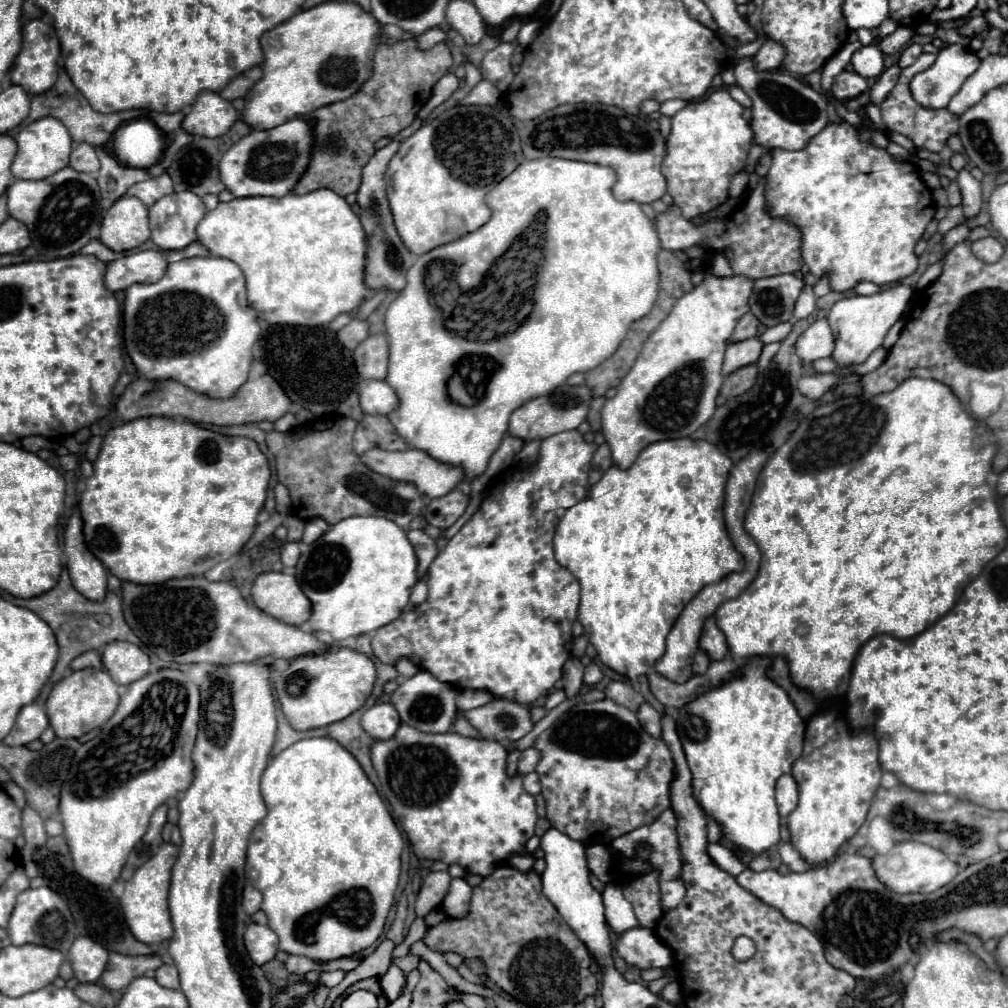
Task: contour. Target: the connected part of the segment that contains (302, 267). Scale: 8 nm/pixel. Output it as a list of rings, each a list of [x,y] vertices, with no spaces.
[[[316,189],[306,195],[242,197],[218,203],[216,209],[204,215],[196,233],[198,243],[212,255],[230,259],[242,269],[246,277],[248,305],[270,325],[328,325],[340,313],[350,313],[372,295],[364,285],[364,229],[344,197],[330,189]]]

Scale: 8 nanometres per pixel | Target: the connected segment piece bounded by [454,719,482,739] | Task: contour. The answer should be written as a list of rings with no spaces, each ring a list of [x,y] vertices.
[[[456,719],[456,721],[454,721],[454,729],[456,729],[460,735],[464,735],[464,737],[482,739],[482,737],[480,737],[480,733],[478,733],[476,729],[472,729],[472,725],[470,725],[466,719]]]

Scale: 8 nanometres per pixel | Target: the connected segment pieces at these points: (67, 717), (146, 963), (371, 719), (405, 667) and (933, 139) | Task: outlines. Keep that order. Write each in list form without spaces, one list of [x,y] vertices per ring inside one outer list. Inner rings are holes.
[[[80,669],[70,673],[68,677],[64,677],[52,687],[44,707],[56,737],[78,739],[84,733],[96,727],[102,727],[104,721],[112,717],[112,713],[118,707],[118,685],[112,681],[112,677],[104,669]]]
[[[110,953],[108,967],[102,975],[102,985],[110,991],[124,989],[132,979],[146,975],[148,971],[154,971],[162,965],[158,955],[140,955],[140,957],[128,957],[120,953]]]
[[[378,703],[362,713],[362,727],[374,739],[388,739],[396,733],[400,717],[392,703]]]
[[[400,659],[394,667],[396,667],[396,671],[398,671],[402,677],[412,677],[412,675],[418,671],[418,667],[416,667],[410,659]]]
[[[922,53],[914,65],[910,67],[904,67],[902,73],[900,73],[900,79],[896,83],[896,87],[890,91],[890,95],[880,103],[880,111],[882,111],[882,121],[884,125],[890,129],[890,131],[896,131],[896,133],[902,133],[906,135],[918,149],[928,149],[928,151],[934,151],[938,153],[944,145],[946,145],[946,139],[950,135],[954,135],[958,131],[958,117],[948,113],[948,109],[938,109],[938,111],[930,111],[930,109],[924,109],[920,107],[914,99],[912,99],[912,93],[910,93],[910,79],[920,73],[920,71],[926,71],[932,63],[936,61],[936,55],[934,53]]]

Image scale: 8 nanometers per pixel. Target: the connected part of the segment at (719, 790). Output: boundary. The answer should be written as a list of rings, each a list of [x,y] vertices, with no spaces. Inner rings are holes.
[[[754,657],[750,659],[744,667],[742,667],[742,677],[740,679],[734,679],[730,683],[724,683],[716,689],[710,689],[708,693],[700,695],[698,699],[694,699],[692,703],[684,705],[680,709],[680,715],[678,715],[678,735],[680,735],[680,741],[682,741],[682,747],[684,747],[684,753],[686,753],[686,761],[688,761],[688,767],[692,771],[692,793],[696,793],[696,801],[700,801],[700,807],[704,809],[704,813],[714,819],[720,829],[722,829],[722,835],[724,839],[728,839],[734,847],[742,849],[742,851],[748,851],[752,857],[768,851],[770,847],[774,847],[778,841],[780,841],[780,815],[778,815],[778,809],[776,809],[776,799],[774,799],[774,785],[778,781],[780,775],[784,773],[790,773],[792,771],[792,765],[796,761],[796,757],[800,757],[802,753],[802,743],[804,743],[804,729],[806,729],[806,723],[800,719],[794,703],[790,701],[790,697],[786,695],[786,691],[782,687],[778,687],[776,683],[772,683],[768,677],[766,677],[766,667],[770,665],[770,659],[762,659],[762,657]]]

